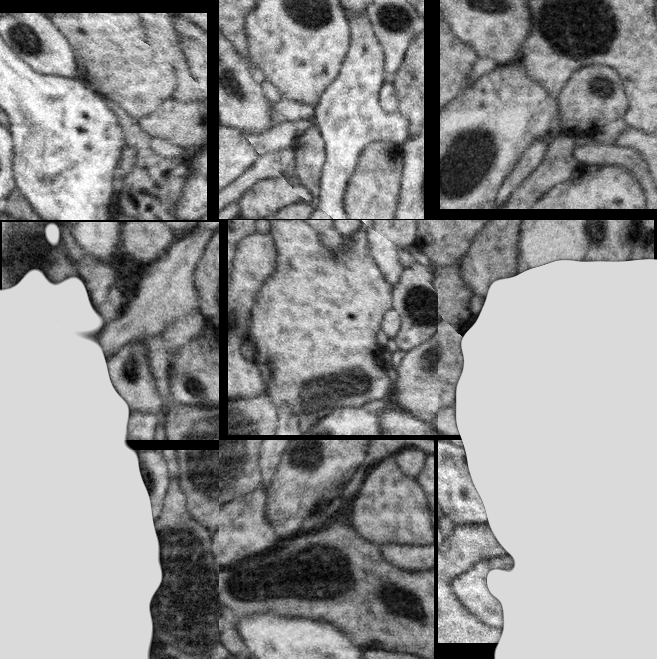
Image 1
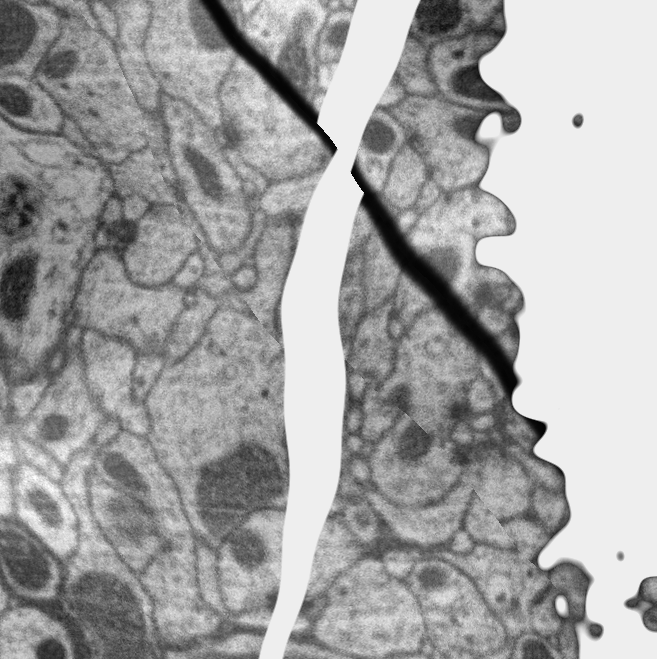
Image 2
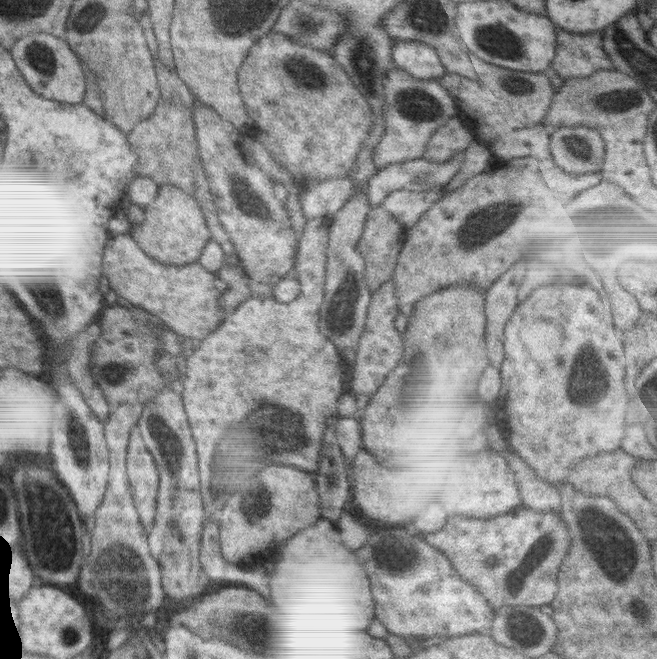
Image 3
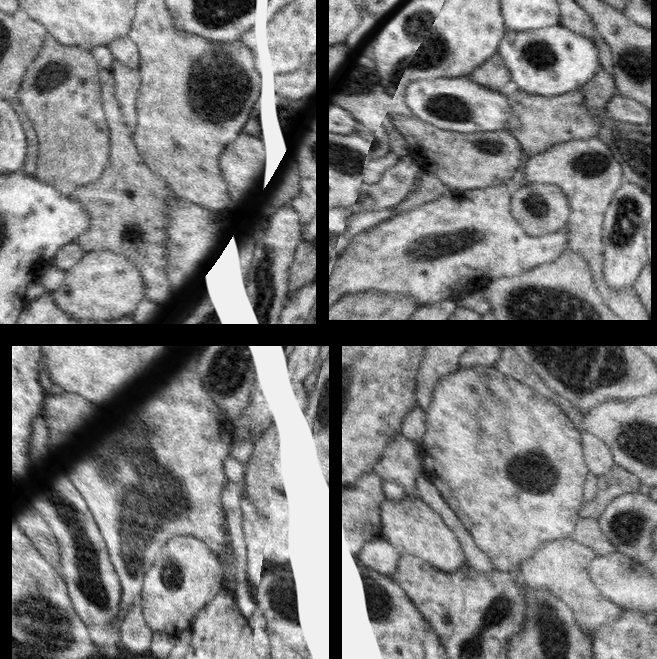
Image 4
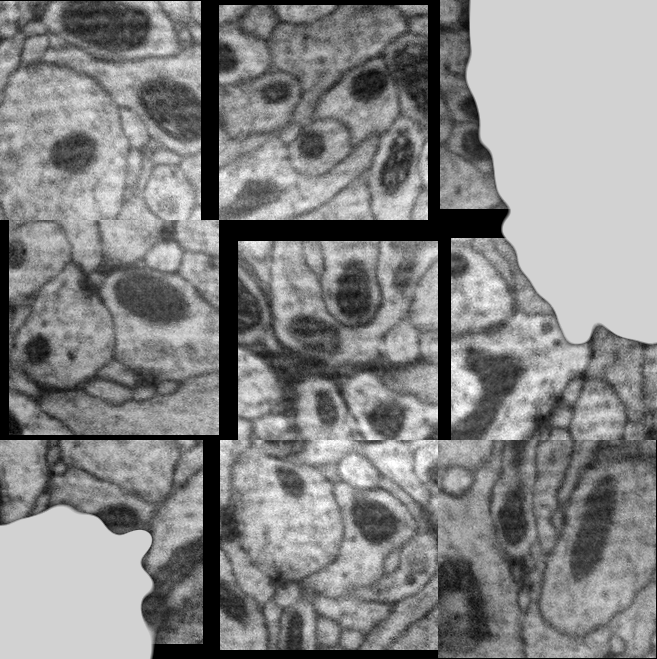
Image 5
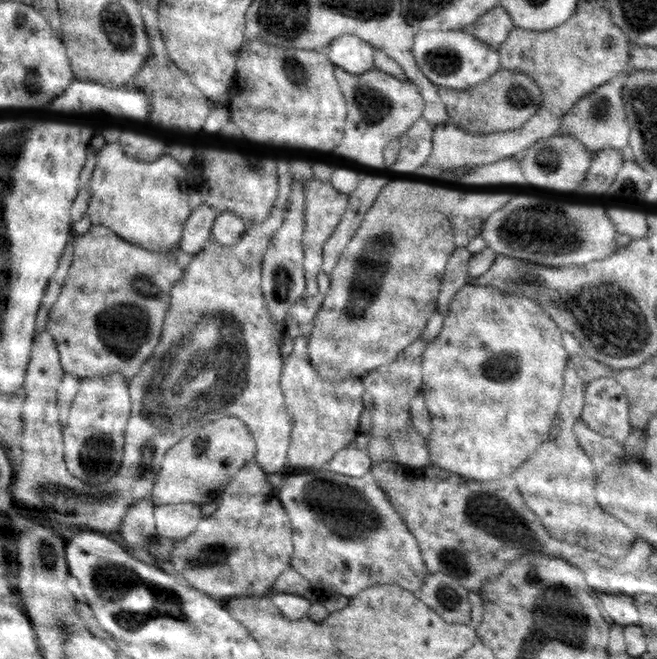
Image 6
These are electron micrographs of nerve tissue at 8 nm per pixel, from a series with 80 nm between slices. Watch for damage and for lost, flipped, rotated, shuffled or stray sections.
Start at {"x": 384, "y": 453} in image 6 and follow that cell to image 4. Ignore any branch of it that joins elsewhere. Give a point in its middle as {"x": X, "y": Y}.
{"x": 403, "y": 460}

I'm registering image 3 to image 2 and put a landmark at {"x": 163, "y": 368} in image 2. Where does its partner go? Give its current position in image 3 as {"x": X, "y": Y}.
{"x": 194, "y": 337}

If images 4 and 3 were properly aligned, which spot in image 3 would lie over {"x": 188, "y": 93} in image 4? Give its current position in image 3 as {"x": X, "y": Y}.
{"x": 218, "y": 8}

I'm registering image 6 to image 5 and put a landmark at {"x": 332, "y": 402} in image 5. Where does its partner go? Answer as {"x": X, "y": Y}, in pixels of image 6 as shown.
{"x": 53, "y": 565}

